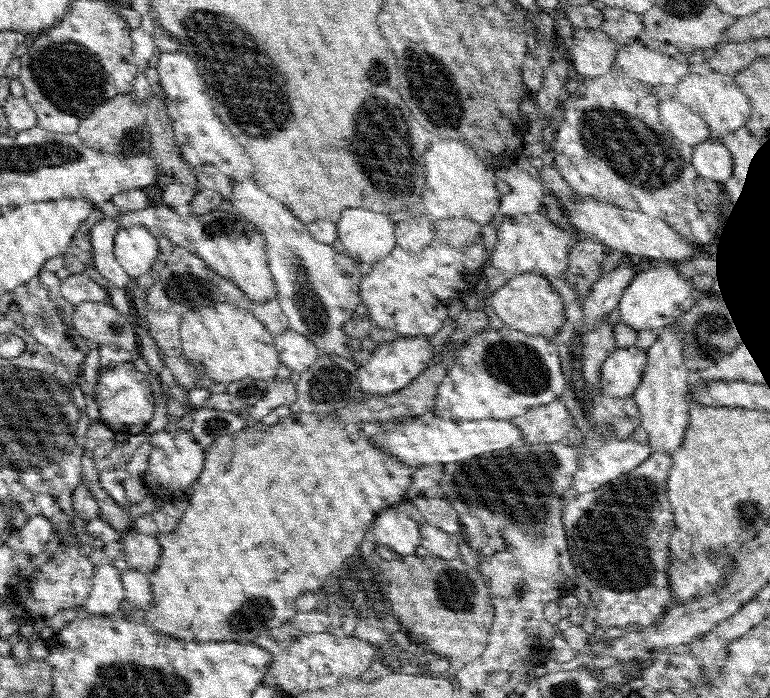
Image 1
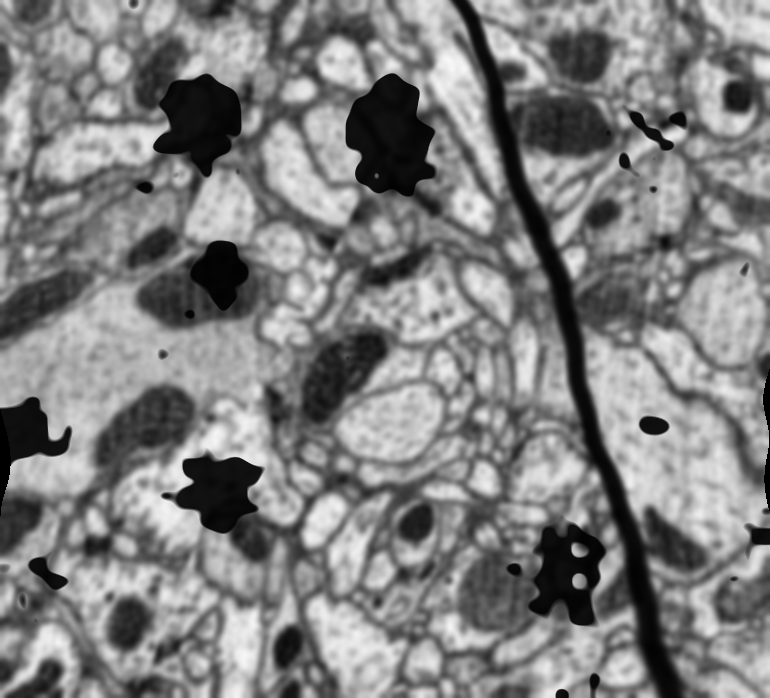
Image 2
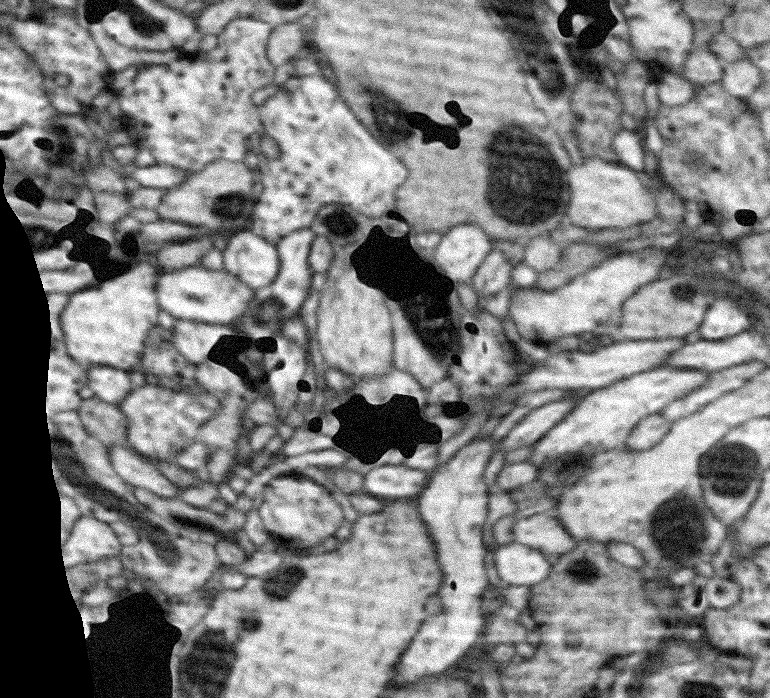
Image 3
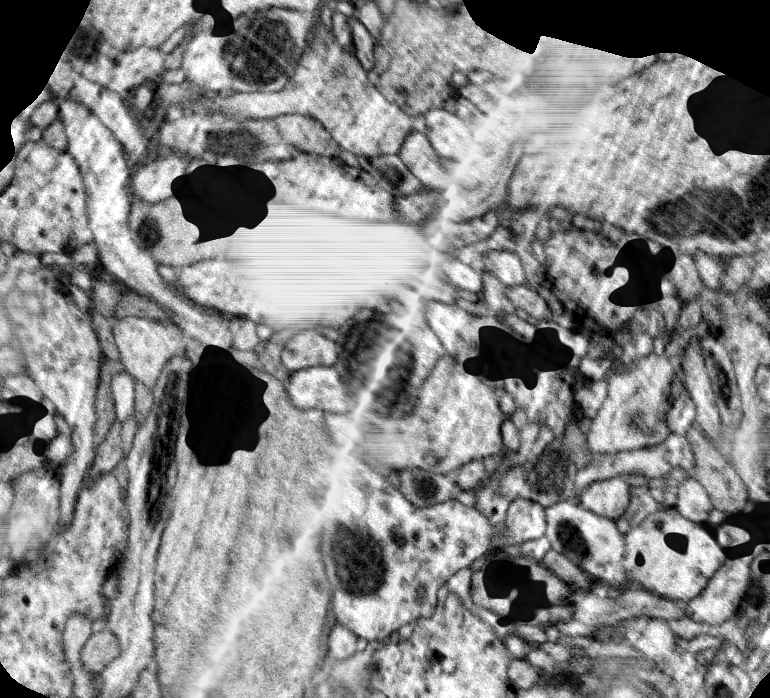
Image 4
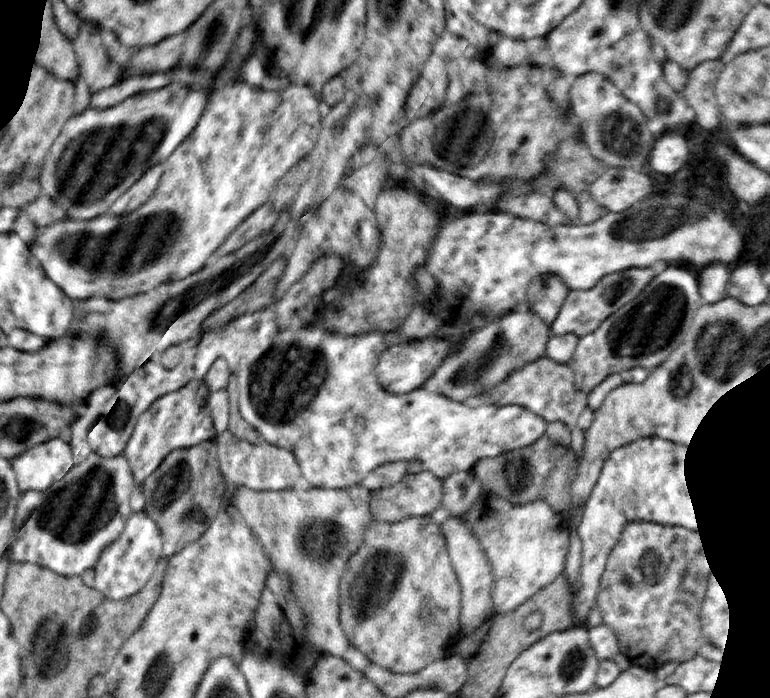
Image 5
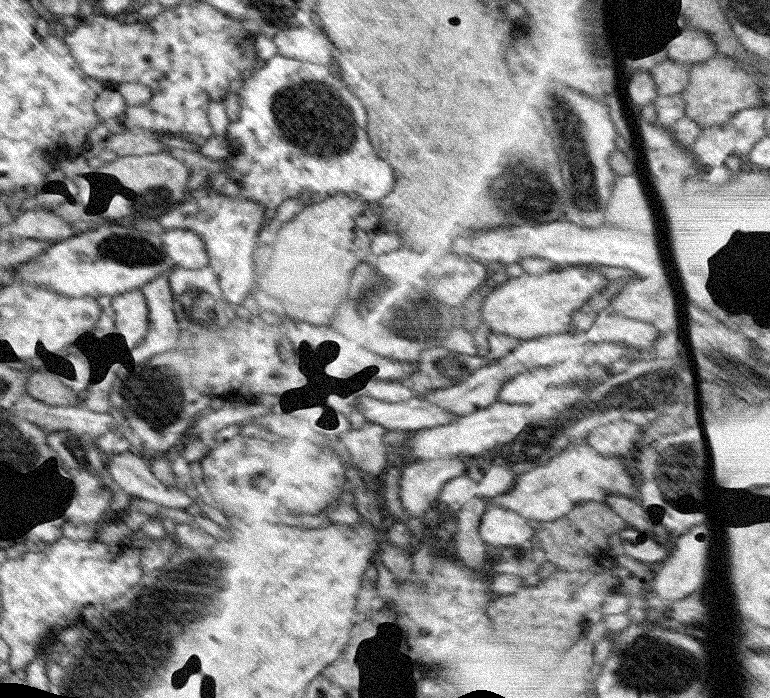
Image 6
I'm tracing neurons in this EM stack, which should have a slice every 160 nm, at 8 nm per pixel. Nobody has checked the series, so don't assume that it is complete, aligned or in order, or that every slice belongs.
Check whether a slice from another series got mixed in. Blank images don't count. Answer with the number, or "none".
5

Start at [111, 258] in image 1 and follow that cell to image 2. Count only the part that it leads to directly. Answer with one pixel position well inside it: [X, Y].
[348, 552]

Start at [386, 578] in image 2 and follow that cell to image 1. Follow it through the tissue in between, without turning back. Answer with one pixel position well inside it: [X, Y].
[78, 288]

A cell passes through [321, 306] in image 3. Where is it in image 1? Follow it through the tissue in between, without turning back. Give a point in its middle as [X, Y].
[228, 343]

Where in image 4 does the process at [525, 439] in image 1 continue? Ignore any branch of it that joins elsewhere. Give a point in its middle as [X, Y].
[307, 134]

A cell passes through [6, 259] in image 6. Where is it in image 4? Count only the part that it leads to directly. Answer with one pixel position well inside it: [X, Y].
[592, 609]

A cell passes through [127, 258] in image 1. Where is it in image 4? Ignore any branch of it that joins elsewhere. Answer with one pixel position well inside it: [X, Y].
[526, 520]

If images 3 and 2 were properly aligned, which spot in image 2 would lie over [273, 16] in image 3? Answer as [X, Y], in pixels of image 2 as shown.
[48, 531]

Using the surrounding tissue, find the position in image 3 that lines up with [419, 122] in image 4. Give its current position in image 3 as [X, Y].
[551, 559]

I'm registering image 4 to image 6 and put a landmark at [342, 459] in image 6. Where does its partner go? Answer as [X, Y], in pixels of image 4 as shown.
[530, 239]

